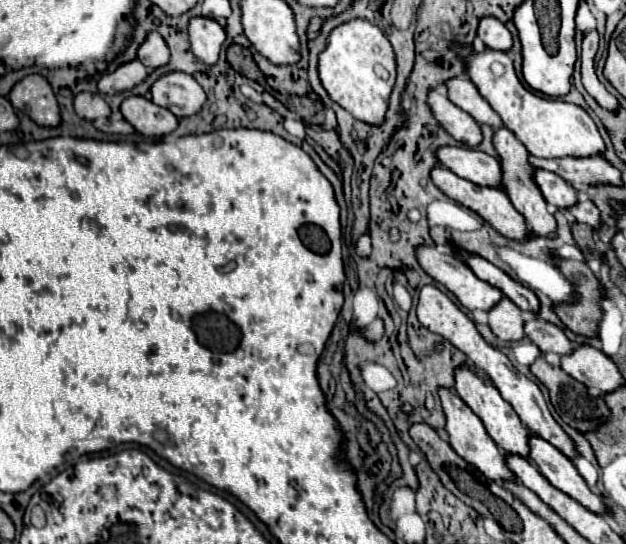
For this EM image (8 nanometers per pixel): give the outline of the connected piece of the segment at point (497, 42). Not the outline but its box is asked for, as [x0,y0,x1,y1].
[478,16,512,52]

